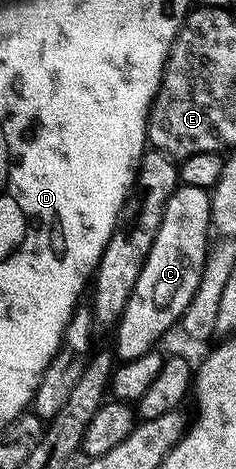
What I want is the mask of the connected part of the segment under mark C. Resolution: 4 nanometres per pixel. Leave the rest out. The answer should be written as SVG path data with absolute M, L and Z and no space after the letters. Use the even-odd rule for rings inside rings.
M188 184L176 188L164 208L160 229L149 250L149 258L145 258L145 266L141 266L137 286L133 286L133 294L113 332L113 352L120 361L136 360L152 351L158 345L155 343L182 321L189 302L193 302L193 294L197 294L203 267L207 265L207 235L212 232L211 192Z

